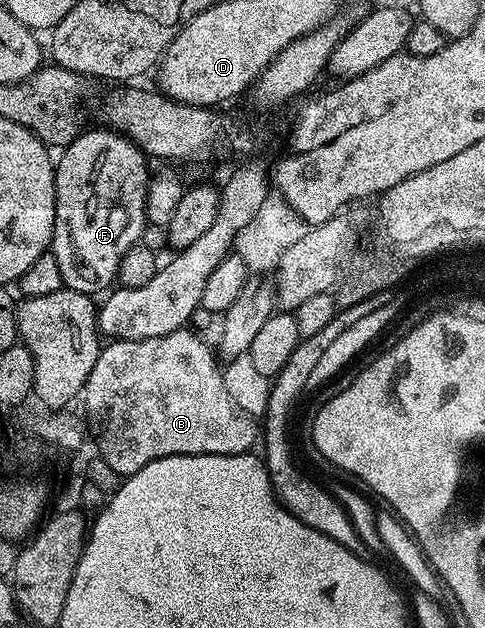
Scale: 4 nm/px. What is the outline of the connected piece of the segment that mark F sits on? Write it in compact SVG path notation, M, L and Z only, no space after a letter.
M111 128L105 130L85 130L79 134L71 144L62 149L55 162L55 208L54 208L54 230L51 239L50 251L57 260L57 266L60 267L60 273L64 287L69 288L77 293L85 293L95 296L104 293L118 277L120 268L120 258L130 250L133 245L137 244L146 228L147 217L147 185L150 181L151 172L147 170L145 162L147 162L146 153L140 151L138 147L123 133L119 133Z

